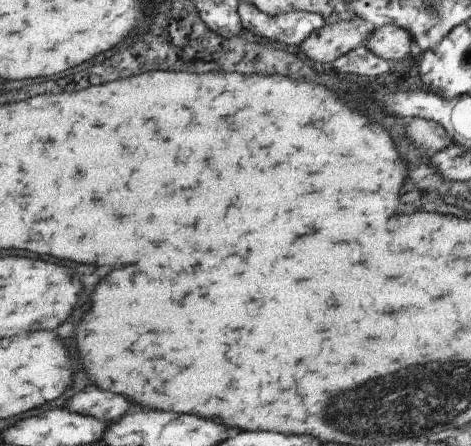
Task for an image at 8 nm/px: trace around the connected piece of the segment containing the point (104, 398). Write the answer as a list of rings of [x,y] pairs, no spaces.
[[[90,386],[84,392],[71,396],[64,408],[73,413],[102,419],[110,424],[118,421],[128,412],[130,402],[124,396],[104,392],[104,390]]]

